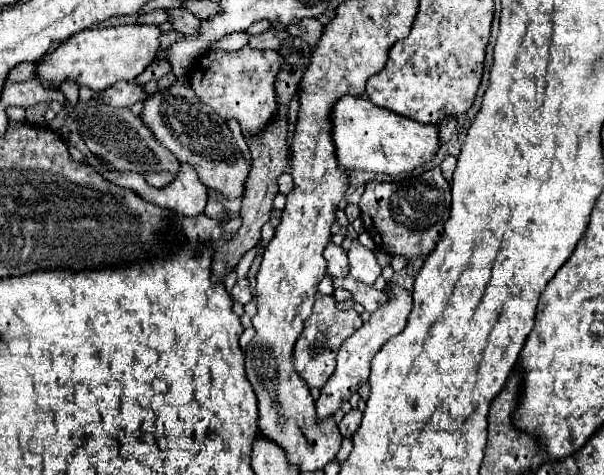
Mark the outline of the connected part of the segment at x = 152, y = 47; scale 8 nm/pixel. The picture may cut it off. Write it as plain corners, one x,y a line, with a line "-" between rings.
117,25
103,29
87,29
69,37
51,55
45,55
37,65
37,79
61,85
71,79
77,85
87,85
101,93
117,81
133,81
159,51
161,29
157,25

